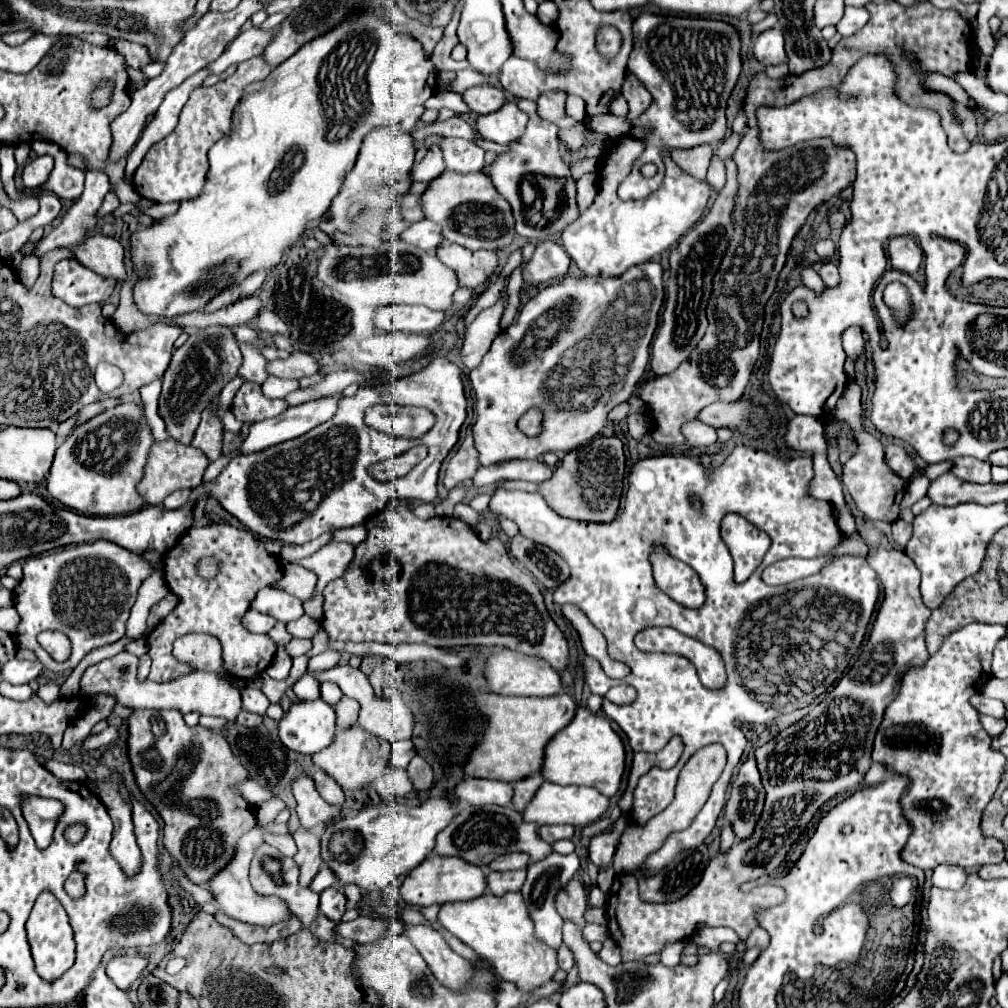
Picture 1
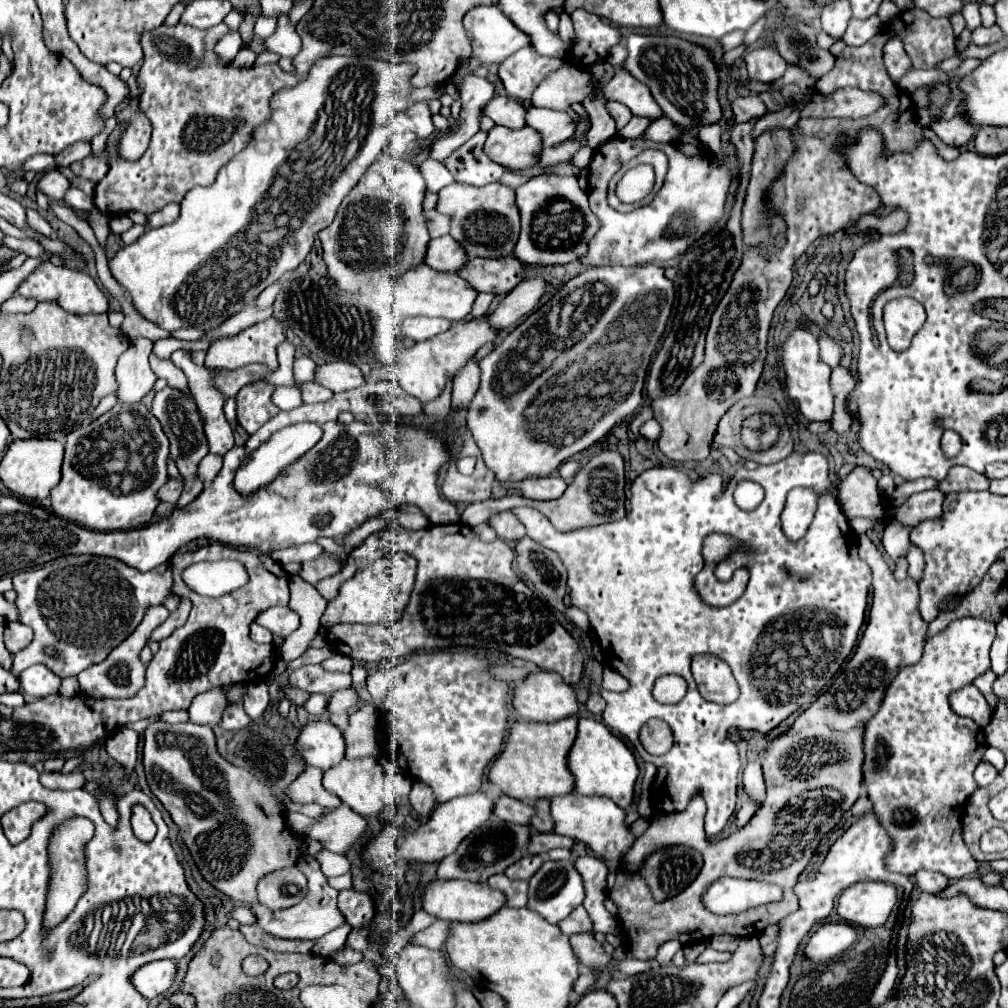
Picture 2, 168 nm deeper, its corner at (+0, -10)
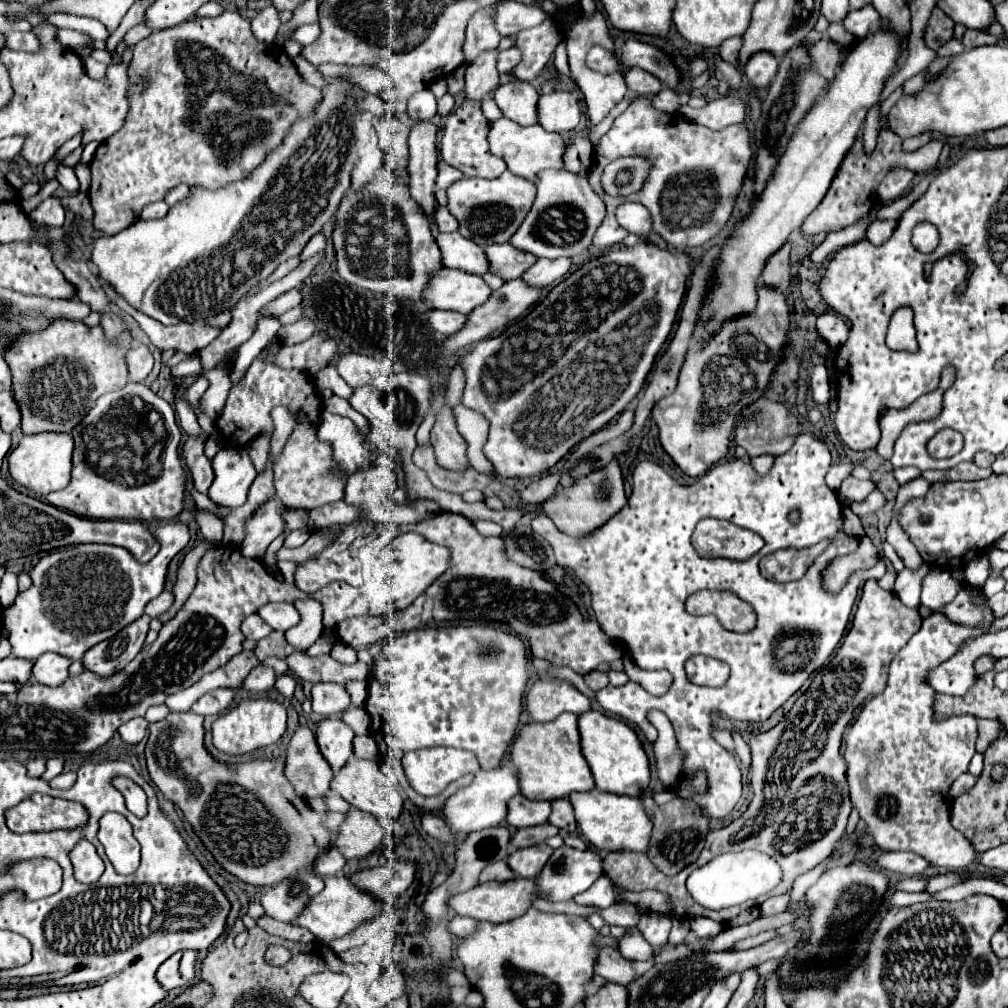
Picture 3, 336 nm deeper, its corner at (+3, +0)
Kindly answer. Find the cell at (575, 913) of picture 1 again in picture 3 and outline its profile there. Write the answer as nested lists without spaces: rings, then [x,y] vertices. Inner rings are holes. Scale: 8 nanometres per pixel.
[[[615,948],[601,950],[601,958],[597,962],[595,974],[603,976],[607,982],[615,982],[621,986],[627,986],[639,978],[639,974],[633,968],[633,962],[625,960]]]

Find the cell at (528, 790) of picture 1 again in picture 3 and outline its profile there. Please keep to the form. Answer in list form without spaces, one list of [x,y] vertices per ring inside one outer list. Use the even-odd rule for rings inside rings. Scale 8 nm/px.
[[[559,798],[557,802],[553,802],[553,814],[549,818],[549,824],[557,826],[559,830],[569,832],[569,834],[577,832],[577,820],[573,820],[573,806],[571,806],[569,798]]]

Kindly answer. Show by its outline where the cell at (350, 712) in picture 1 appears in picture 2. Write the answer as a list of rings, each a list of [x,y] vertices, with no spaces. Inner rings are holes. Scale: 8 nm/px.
[[[372,702],[362,704],[348,718],[348,728],[342,732],[346,740],[346,758],[378,756],[374,742],[374,726],[378,720],[378,706]]]

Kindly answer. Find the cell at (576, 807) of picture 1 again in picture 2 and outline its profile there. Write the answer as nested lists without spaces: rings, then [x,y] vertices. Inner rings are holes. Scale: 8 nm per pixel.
[[[576,792],[556,796],[556,798],[550,798],[550,814],[554,822],[554,828],[552,828],[554,834],[582,840],[602,860],[620,860],[620,856],[624,856],[632,846],[634,836],[628,832],[624,824],[624,816],[626,816],[624,810],[618,808],[606,796],[580,796]]]

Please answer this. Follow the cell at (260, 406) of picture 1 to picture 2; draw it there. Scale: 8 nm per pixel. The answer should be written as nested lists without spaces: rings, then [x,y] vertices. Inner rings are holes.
[[[254,382],[236,394],[236,418],[248,434],[256,432],[266,420],[276,416],[278,408],[270,402],[272,390],[274,386],[270,384]]]

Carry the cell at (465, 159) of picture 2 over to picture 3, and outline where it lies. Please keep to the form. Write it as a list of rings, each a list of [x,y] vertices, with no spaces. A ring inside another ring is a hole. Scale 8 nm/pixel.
[[[475,100],[463,102],[447,116],[447,122],[443,128],[443,138],[441,138],[441,158],[447,164],[459,168],[463,172],[463,176],[481,176],[481,178],[501,176],[507,170],[507,166],[501,158],[493,156],[489,150],[489,142],[487,142],[489,128],[491,128],[491,122],[483,116],[481,102],[475,102]]]

